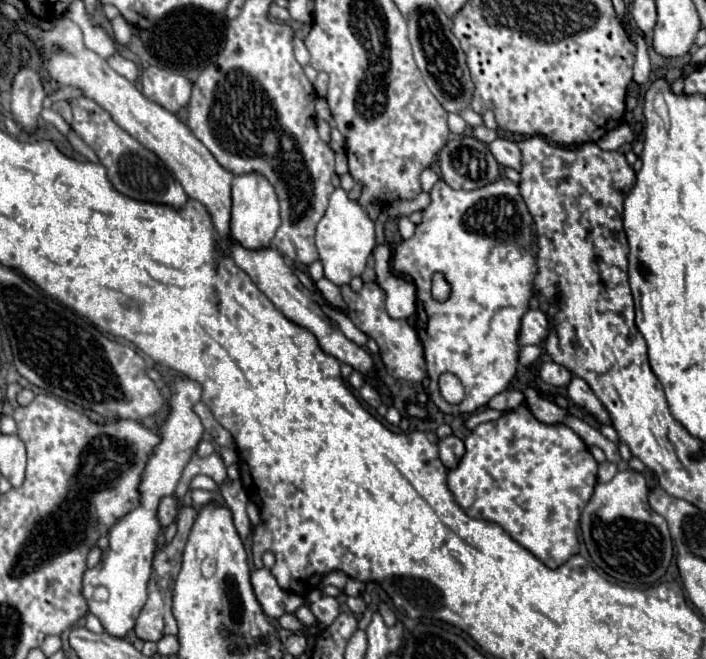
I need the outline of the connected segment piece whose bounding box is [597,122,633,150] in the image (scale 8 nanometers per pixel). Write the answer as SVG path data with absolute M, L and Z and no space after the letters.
M623 122L623 124L619 124L615 130L607 132L607 136L603 136L603 138L597 142L597 146L603 148L603 150L617 150L617 148L619 148L621 144L625 144L625 142L633 142L633 132L631 132L631 128Z

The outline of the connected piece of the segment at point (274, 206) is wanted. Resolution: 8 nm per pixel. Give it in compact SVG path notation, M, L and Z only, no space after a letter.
M259 172L241 174L233 178L233 210L231 210L231 236L245 248L257 250L271 244L279 228L279 202L273 184Z

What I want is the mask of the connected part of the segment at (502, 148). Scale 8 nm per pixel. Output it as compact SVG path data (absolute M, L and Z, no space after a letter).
M497 138L495 142L489 144L495 160L505 166L505 168L513 168L513 170L521 170L521 150L517 148L515 142L511 140L503 140L503 138Z

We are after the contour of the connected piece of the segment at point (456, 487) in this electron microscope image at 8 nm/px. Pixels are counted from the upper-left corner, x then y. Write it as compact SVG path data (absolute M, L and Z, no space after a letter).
M527 406L501 416L497 422L479 424L465 438L465 456L455 470L449 470L449 488L459 506L471 518L481 518L499 524L515 542L527 548L545 566L557 568L579 552L577 522L583 504L591 498L597 484L597 462L585 442L563 424L539 422Z

